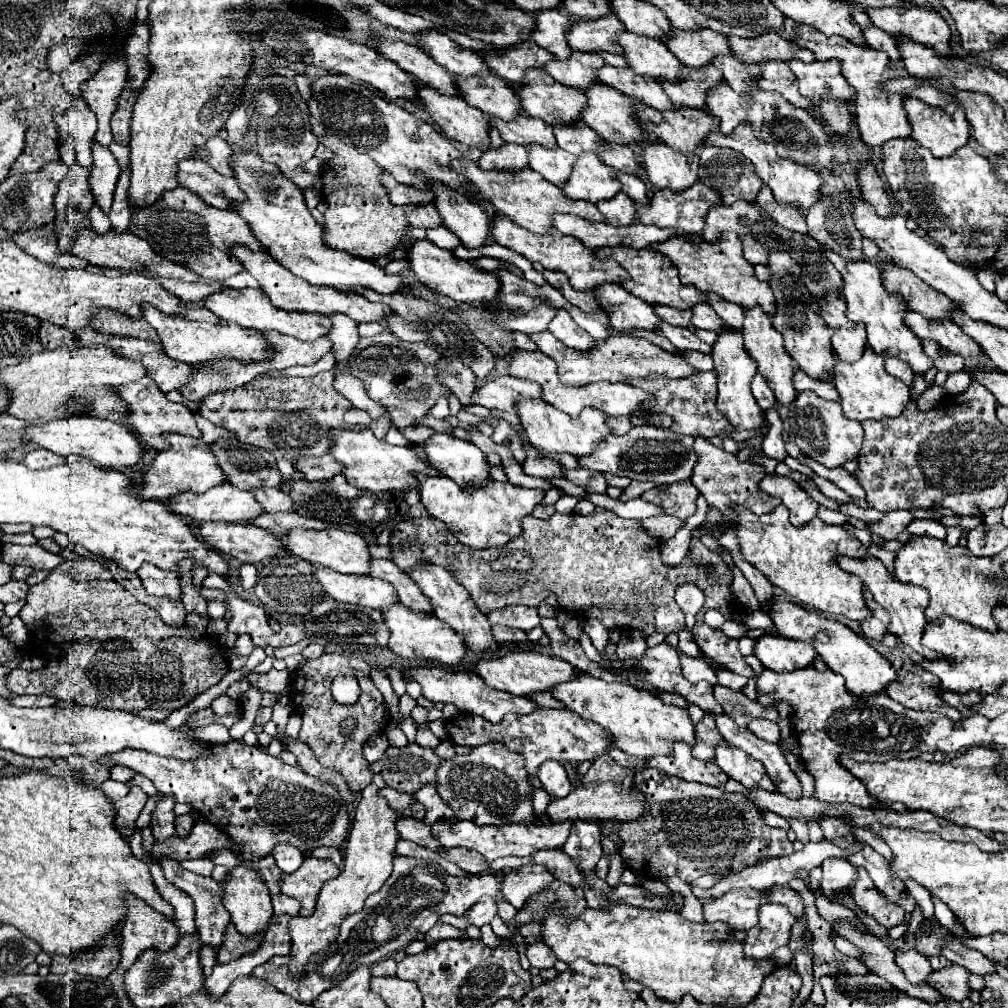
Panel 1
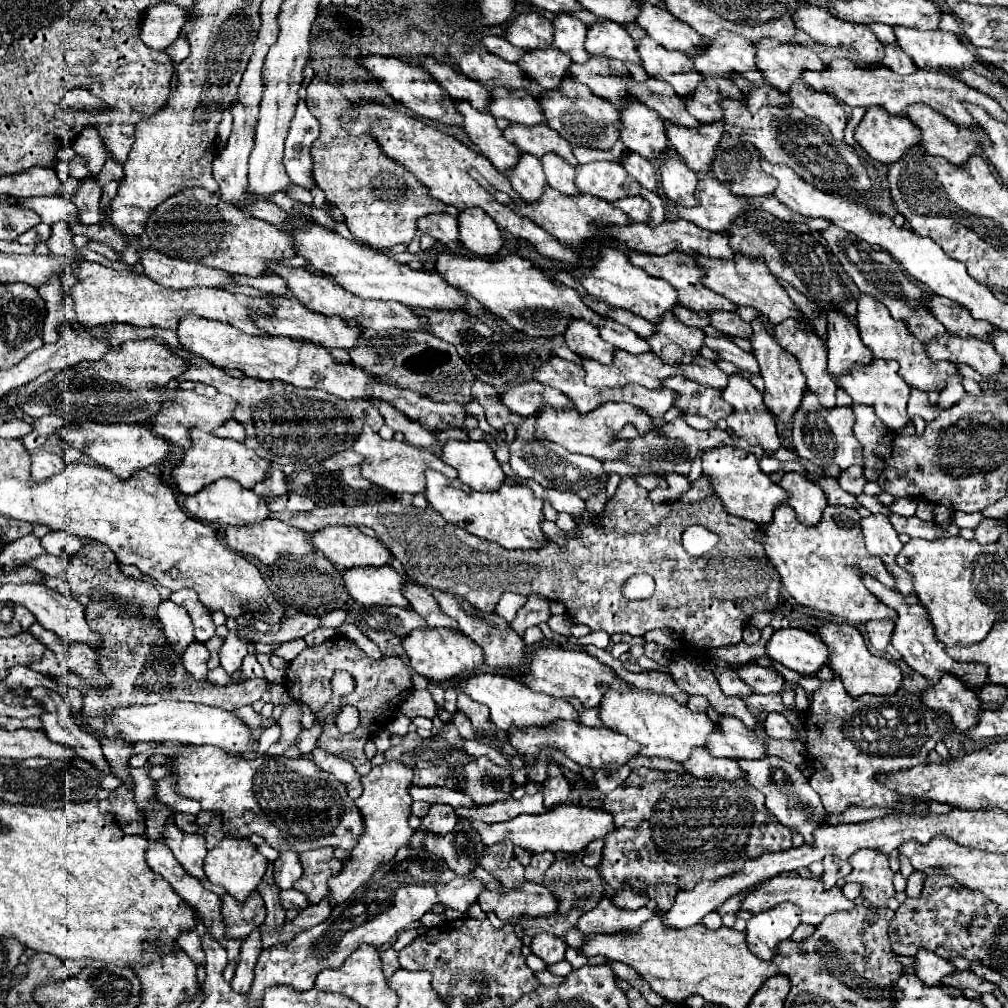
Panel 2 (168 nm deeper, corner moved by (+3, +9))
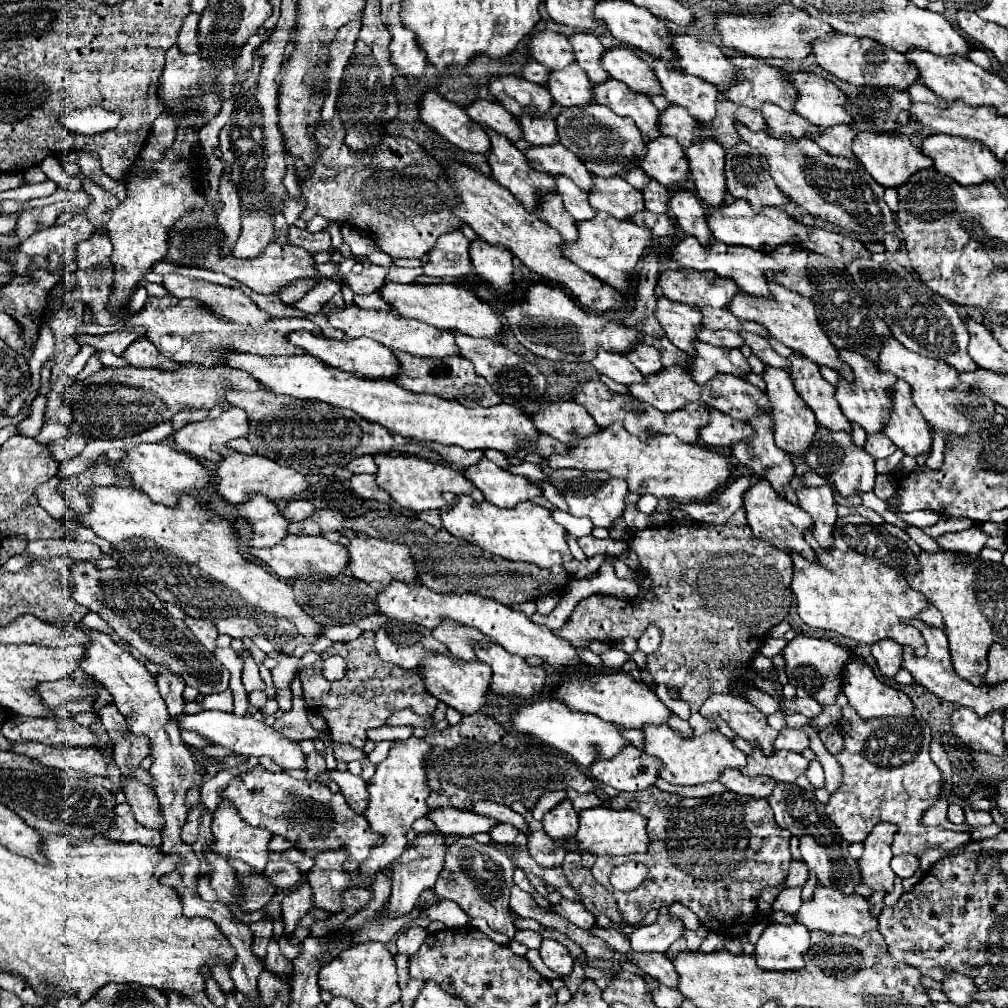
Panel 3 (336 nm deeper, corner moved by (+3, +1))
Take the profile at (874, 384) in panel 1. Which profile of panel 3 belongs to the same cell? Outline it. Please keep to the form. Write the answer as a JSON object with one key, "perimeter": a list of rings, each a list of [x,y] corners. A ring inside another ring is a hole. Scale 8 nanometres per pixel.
{"perimeter":[[[901,379],[897,381],[893,403],[895,407],[885,427],[885,435],[909,457],[929,455],[933,445],[931,429],[911,399],[911,387]]]}

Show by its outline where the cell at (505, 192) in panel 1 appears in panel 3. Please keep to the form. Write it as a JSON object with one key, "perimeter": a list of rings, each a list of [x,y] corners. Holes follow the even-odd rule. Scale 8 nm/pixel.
{"perimeter":[[[597,213],[597,217],[591,221],[577,223],[577,229],[579,229],[579,239],[575,243],[567,243],[567,255],[571,255],[571,261],[583,271],[591,273],[593,277],[601,279],[603,283],[631,297],[633,295],[631,285],[637,279],[635,265],[645,255],[645,251],[649,251],[655,245],[651,229],[635,225],[633,221],[619,221],[603,213]]]}

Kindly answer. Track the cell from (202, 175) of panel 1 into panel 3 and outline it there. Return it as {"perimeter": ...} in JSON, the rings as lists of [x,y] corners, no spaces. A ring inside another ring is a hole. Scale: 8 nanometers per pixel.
{"perimeter":[[[289,227],[289,241],[293,245],[299,245],[307,251],[325,251],[331,249],[331,237],[327,231],[321,233],[311,233],[305,229],[297,229],[297,227]]]}

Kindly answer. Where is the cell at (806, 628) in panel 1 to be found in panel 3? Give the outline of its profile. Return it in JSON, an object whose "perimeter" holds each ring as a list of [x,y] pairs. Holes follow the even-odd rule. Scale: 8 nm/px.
{"perimeter":[[[857,657],[851,659],[843,671],[843,693],[861,719],[913,715],[913,701],[905,693],[883,685],[871,667]]]}

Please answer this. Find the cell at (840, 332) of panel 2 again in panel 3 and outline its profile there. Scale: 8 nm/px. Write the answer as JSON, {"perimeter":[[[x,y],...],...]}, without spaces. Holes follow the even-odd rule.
{"perimeter":[[[841,349],[841,351],[839,351],[839,357],[841,357],[841,361],[845,361],[845,363],[853,369],[853,373],[855,373],[853,383],[841,379],[841,381],[839,381],[839,387],[837,387],[835,399],[839,401],[843,415],[845,415],[851,423],[861,425],[867,435],[881,433],[883,427],[885,427],[885,423],[889,421],[889,415],[891,415],[891,409],[893,409],[891,393],[893,393],[895,381],[897,381],[895,375],[879,371],[869,359],[865,359],[865,357],[859,355],[859,353],[851,353],[851,351],[847,351],[847,349]]]}

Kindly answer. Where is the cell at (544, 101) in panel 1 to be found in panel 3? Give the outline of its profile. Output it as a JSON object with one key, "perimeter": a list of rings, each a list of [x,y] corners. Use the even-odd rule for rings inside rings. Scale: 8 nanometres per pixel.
{"perimeter":[[[587,105],[587,107],[567,107],[557,119],[557,131],[561,145],[573,151],[585,167],[599,177],[625,177],[637,165],[637,159],[647,153],[647,139],[635,127],[633,119],[615,115],[607,105]],[[633,165],[633,167],[631,167]]]}

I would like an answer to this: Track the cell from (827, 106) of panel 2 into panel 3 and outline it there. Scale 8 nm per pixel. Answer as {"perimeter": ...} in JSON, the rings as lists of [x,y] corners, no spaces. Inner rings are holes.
{"perimeter":[[[829,127],[827,131],[823,131],[821,135],[821,141],[819,147],[827,153],[827,155],[833,155],[833,157],[845,157],[845,159],[851,159],[851,161],[857,161],[857,157],[853,155],[851,151],[851,143],[855,139],[857,131],[853,127]]]}

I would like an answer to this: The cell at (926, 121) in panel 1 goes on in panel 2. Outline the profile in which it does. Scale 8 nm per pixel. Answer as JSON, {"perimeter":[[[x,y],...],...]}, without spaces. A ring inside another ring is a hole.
{"perimeter":[[[913,103],[913,105],[909,105],[907,111],[905,111],[905,115],[911,117],[911,119],[917,123],[917,127],[921,129],[921,135],[923,135],[921,145],[927,149],[927,153],[929,153],[929,155],[945,157],[945,159],[949,159],[949,161],[955,163],[955,165],[963,165],[963,163],[967,161],[967,157],[973,155],[981,143],[983,143],[983,145],[989,143],[987,131],[985,131],[983,127],[977,127],[977,125],[961,127],[961,125],[953,123],[949,117],[945,117],[943,113],[931,109],[931,107],[925,105],[925,103]]]}

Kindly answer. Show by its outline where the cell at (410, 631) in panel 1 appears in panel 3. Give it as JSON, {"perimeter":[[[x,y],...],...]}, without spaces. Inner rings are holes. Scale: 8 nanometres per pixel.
{"perimeter":[[[435,655],[435,659],[427,659],[419,671],[425,675],[427,691],[443,701],[445,705],[457,709],[461,715],[473,715],[481,711],[487,705],[487,693],[491,689],[491,667],[487,667],[481,661],[475,663],[465,663],[463,659],[455,657],[445,657],[445,655]]]}

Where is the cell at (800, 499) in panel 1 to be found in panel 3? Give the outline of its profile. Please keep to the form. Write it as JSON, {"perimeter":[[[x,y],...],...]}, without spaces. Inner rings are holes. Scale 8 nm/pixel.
{"perimeter":[[[829,485],[803,487],[797,491],[801,507],[815,519],[813,537],[821,547],[829,547],[833,541],[833,527],[837,521],[837,503]]]}

